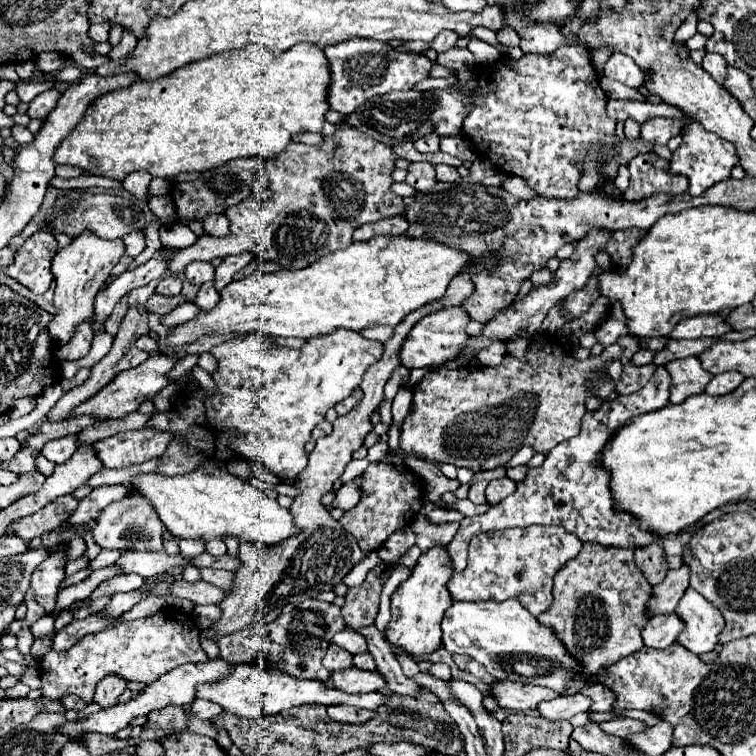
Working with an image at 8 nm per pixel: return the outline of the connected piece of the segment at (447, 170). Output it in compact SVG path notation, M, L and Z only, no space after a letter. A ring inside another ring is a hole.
M437 165L435 169L437 169L437 179L439 179L439 181L457 183L457 181L461 179L461 177L459 177L459 173L457 173L457 169L455 169L455 167L451 167L451 165Z

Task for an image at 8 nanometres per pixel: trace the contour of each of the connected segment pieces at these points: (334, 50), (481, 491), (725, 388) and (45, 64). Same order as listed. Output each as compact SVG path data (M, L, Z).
M351 37L343 43L325 47L325 55L331 63L331 75L333 75L329 103L333 111L345 115L353 113L359 105L363 105L371 97L385 95L397 89L413 89L419 81L431 77L431 69L435 65L425 55L407 55L387 47L387 43L383 41L361 39L361 37Z
M487 481L473 483L471 489L469 489L469 499L471 499L473 503L483 503L483 501L485 501L485 487L487 487Z
M719 373L713 377L713 381L705 387L705 393L707 395L727 395L731 393L733 389L737 389L741 383L743 383L743 375L739 373Z
M41 53L41 55L37 57L37 67L39 67L43 73L57 71L57 67L61 69L61 67L65 67L65 65L67 65L67 59L61 57L61 55L59 55L59 61L57 61L57 57L51 55L51 53Z

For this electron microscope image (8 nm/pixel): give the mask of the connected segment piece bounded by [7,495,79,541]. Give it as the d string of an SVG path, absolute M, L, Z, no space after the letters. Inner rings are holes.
M65 495L63 499L55 499L55 503L49 503L43 507L43 511L37 511L35 515L27 515L27 519L15 521L7 533L19 533L25 541L31 541L35 537L41 537L43 533L49 533L57 529L61 523L73 515L73 511L79 507L79 499L73 495Z

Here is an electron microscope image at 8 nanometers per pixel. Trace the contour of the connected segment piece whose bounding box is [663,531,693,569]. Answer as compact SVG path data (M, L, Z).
M683 531L683 533L677 533L677 535L667 535L663 537L663 549L669 557L669 563L671 563L671 569L677 569L683 565L683 549L685 545L691 541L693 533L689 531Z

